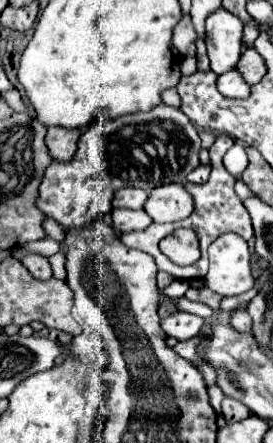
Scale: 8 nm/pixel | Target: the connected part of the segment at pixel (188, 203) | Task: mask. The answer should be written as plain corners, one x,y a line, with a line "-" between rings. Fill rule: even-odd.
171,183
151,189
143,209
155,223
173,223
191,215
193,199
183,185

